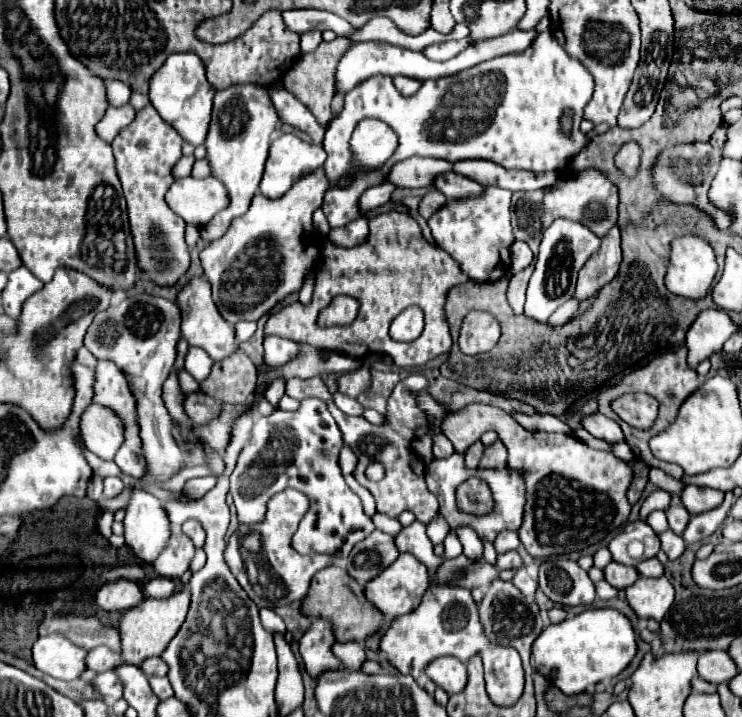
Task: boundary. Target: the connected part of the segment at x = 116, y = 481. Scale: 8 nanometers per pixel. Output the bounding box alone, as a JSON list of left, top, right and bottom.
[104,478,124,496]

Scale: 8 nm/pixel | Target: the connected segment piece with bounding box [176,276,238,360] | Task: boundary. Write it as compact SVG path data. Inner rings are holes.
M194 276L178 292L176 304L178 304L180 312L182 312L182 338L190 346L198 346L198 348L206 350L212 360L222 360L226 354L234 352L234 348L238 346L238 342L234 340L234 328L230 324L226 324L226 320L222 320L218 308L214 306L214 302L210 298L210 284L208 284L206 278Z

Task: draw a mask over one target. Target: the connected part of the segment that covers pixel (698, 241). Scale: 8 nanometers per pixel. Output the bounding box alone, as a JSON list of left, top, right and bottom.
[664,234,718,300]

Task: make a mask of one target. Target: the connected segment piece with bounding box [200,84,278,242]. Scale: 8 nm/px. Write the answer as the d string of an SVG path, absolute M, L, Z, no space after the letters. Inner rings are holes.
M242 84L216 92L212 120L204 146L212 176L222 180L222 184L226 186L230 204L222 212L218 212L214 220L210 220L200 228L202 240L206 242L218 240L226 232L230 220L242 216L248 210L264 172L264 162L268 158L268 148L270 148L270 134L274 132L276 124L278 124L278 114L270 102L266 88L256 84Z

